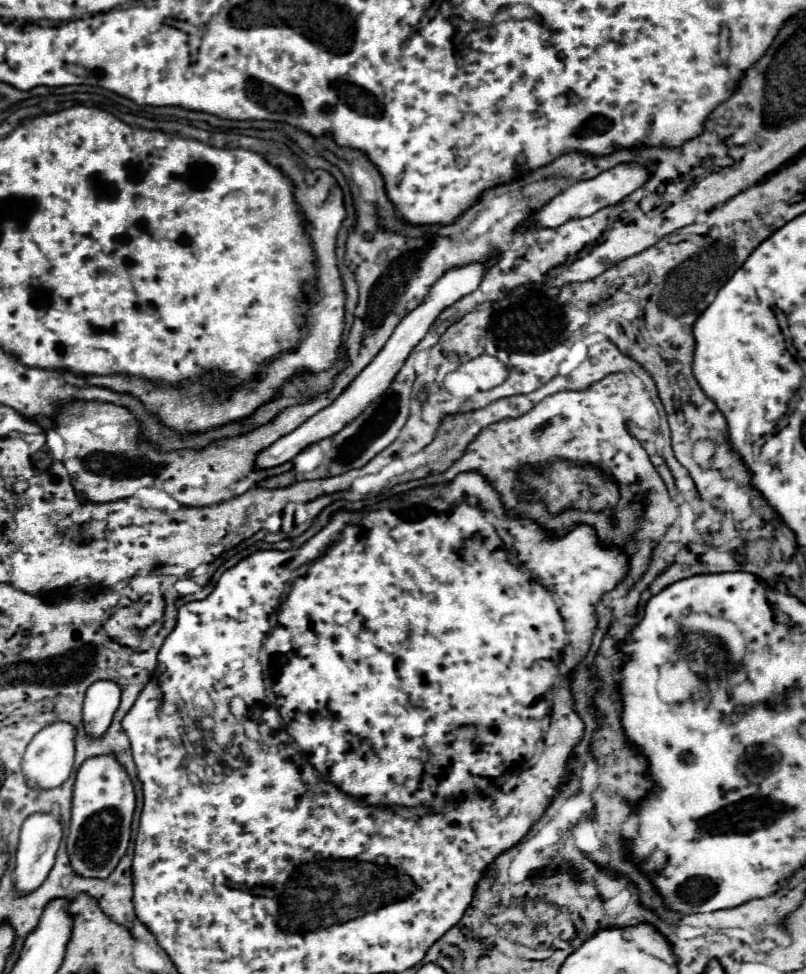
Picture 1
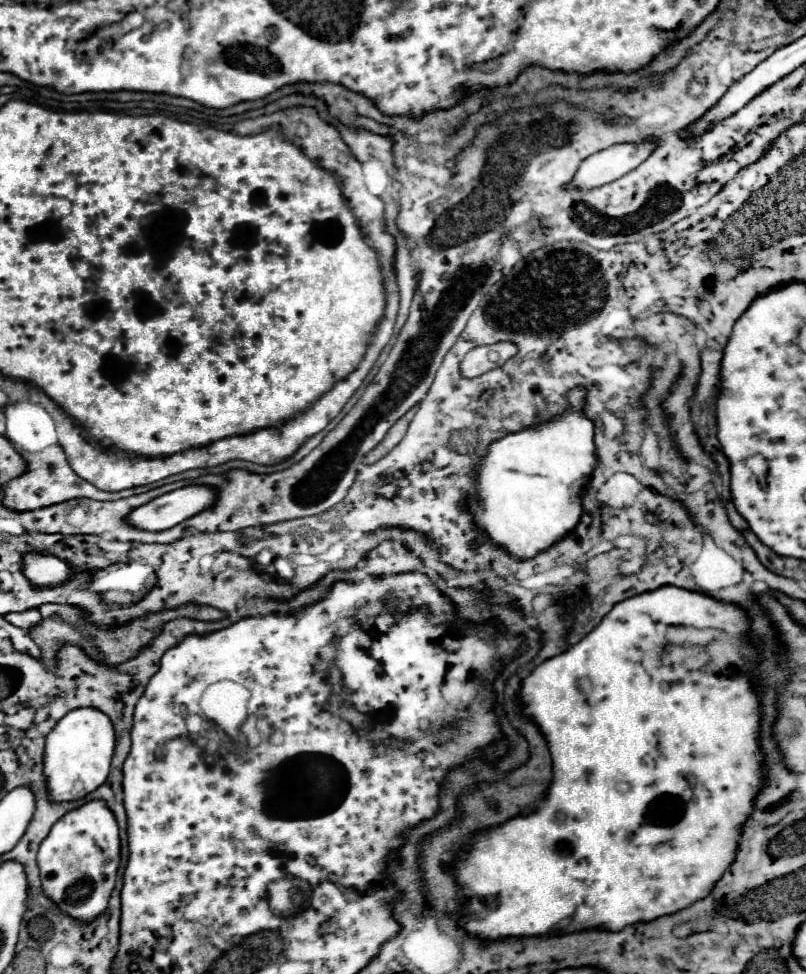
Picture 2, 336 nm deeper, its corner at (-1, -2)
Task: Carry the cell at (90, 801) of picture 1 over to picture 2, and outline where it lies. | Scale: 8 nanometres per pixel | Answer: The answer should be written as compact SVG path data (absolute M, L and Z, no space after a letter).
M90 801L70 811L42 841L36 861L42 891L60 909L60 913L80 923L92 923L108 907L120 865L120 835L112 811L104 801Z

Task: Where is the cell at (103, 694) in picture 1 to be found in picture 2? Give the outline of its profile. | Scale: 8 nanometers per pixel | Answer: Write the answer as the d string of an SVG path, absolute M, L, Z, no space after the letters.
M82 707L64 715L46 737L42 773L46 777L48 799L54 803L76 801L96 791L110 773L114 743L112 721L102 711Z

